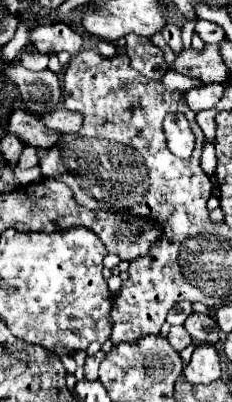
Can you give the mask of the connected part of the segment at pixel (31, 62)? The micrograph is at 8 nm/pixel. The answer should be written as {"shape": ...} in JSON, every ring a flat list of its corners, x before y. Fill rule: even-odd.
{"shape":[[27,44,21,54,19,54,19,62,29,68,29,70,45,70,47,68,47,62,49,62,49,56,45,54,39,54,37,48,33,48,33,44]]}

